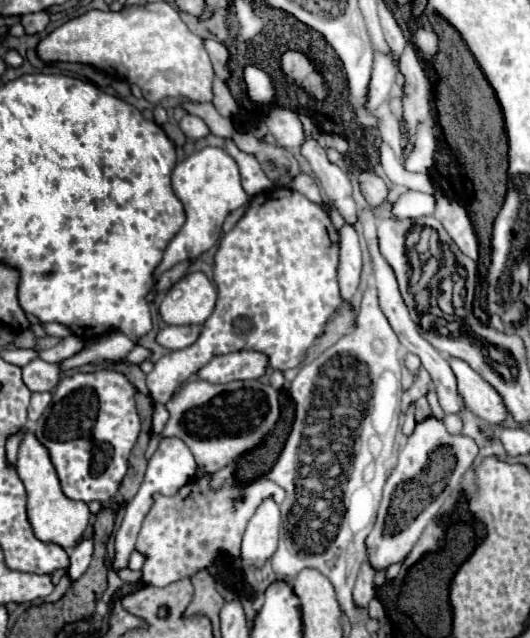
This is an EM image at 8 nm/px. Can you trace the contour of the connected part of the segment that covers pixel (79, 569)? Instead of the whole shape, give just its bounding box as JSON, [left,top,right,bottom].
[67,539,93,581]

